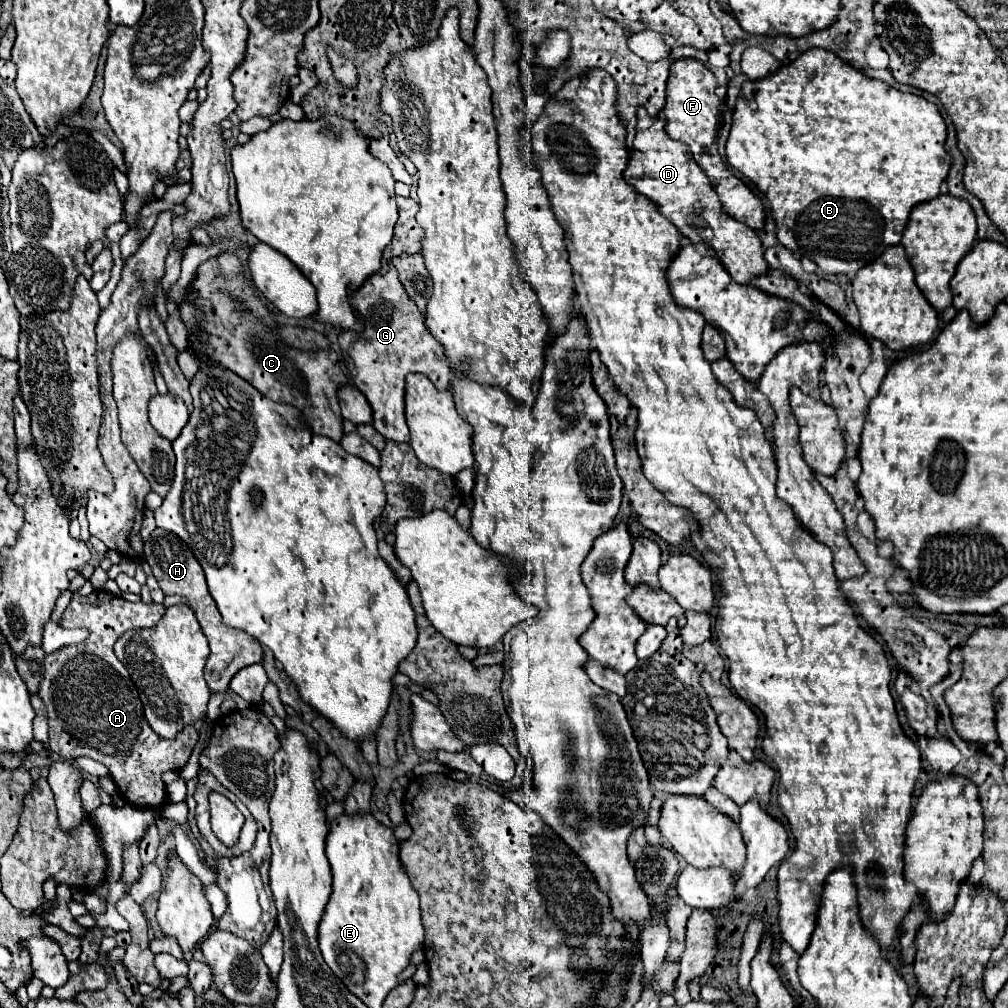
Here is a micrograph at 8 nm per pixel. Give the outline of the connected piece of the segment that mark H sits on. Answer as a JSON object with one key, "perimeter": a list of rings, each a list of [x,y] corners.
{"perimeter":[[[157,527],[151,533],[151,537],[145,541],[145,561],[151,565],[153,575],[155,575],[157,583],[165,595],[187,597],[187,601],[189,601],[191,609],[195,611],[197,621],[199,621],[199,625],[209,641],[209,647],[211,647],[211,655],[209,655],[207,665],[205,665],[205,681],[207,681],[211,693],[225,693],[231,677],[239,669],[253,665],[253,663],[259,663],[263,659],[263,647],[257,643],[257,639],[249,637],[249,633],[243,633],[243,631],[233,629],[233,627],[223,623],[221,613],[217,611],[213,597],[207,591],[205,575],[203,575],[199,561],[195,559],[191,549],[181,539],[177,539],[177,535]]]}

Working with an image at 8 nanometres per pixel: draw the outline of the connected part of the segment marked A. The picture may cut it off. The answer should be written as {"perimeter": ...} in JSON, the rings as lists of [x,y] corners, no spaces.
{"perimeter":[[[93,591],[87,597],[73,593],[71,603],[65,609],[59,625],[63,629],[85,627],[89,631],[89,637],[83,643],[77,643],[73,647],[61,647],[61,649],[45,655],[45,673],[43,673],[43,681],[39,683],[39,697],[43,699],[43,703],[47,707],[47,715],[49,715],[49,747],[51,747],[51,751],[55,751],[57,755],[61,755],[65,759],[91,757],[91,759],[97,759],[99,763],[107,765],[113,781],[119,787],[121,797],[129,805],[147,807],[147,809],[159,809],[165,805],[167,795],[165,795],[165,785],[161,781],[161,775],[163,775],[163,771],[169,771],[169,769],[177,771],[177,769],[185,767],[185,763],[189,761],[189,755],[199,739],[199,733],[193,725],[189,725],[189,727],[185,727],[185,731],[181,731],[181,735],[177,735],[177,739],[161,739],[161,735],[157,735],[149,727],[149,723],[143,715],[139,691],[131,683],[125,665],[115,657],[113,643],[127,629],[141,627],[141,625],[143,627],[157,625],[157,621],[163,617],[163,611],[165,611],[165,607],[161,603],[151,603],[151,605],[147,605],[143,601],[129,603],[107,591]]]}

